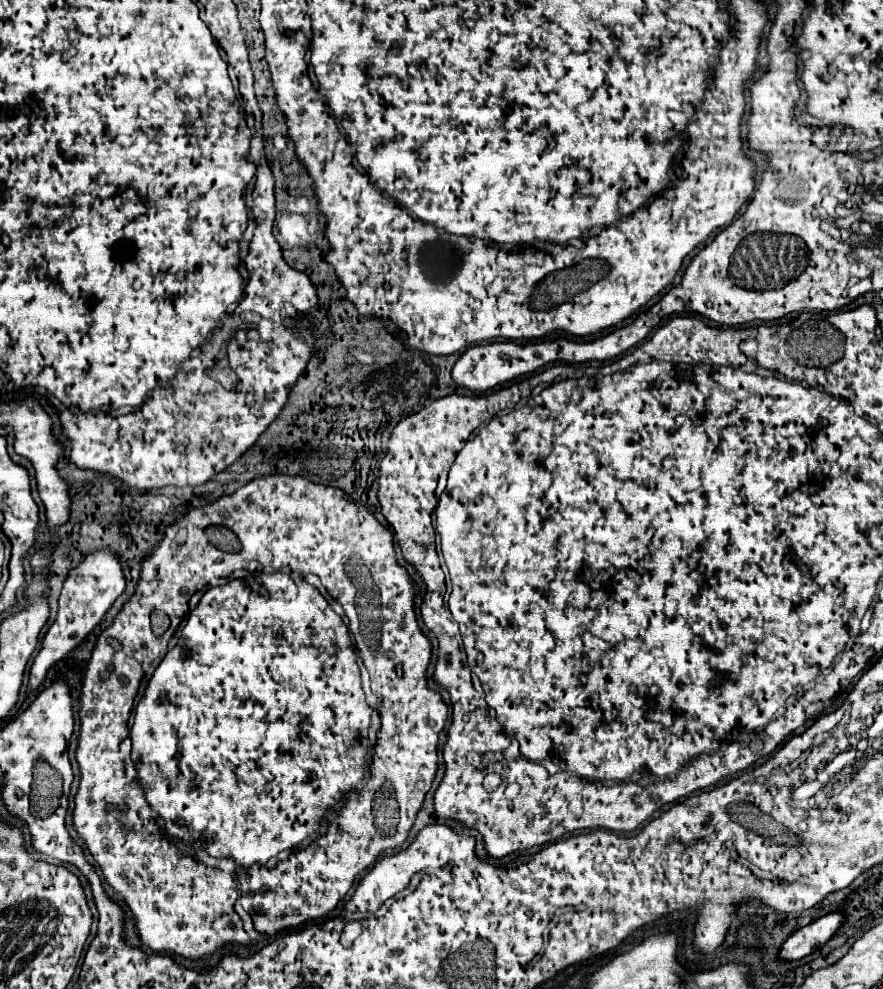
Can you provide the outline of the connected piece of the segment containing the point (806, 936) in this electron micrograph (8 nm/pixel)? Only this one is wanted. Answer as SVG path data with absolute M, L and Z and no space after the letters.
M828 913L826 917L820 917L818 921L794 931L780 947L778 959L780 961L798 961L806 955L810 955L814 949L824 945L844 923L844 915L840 913Z

